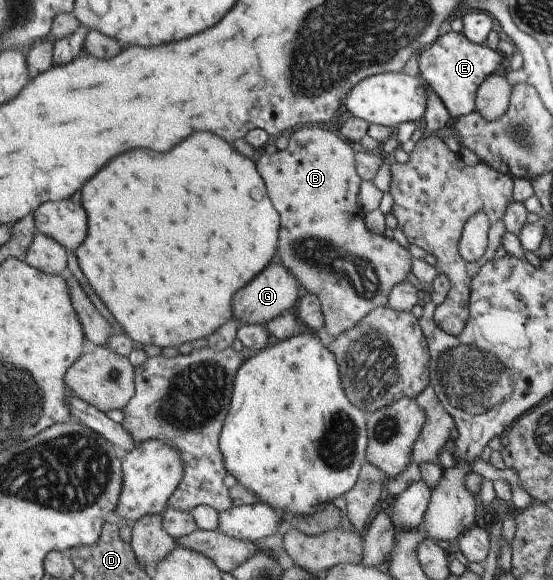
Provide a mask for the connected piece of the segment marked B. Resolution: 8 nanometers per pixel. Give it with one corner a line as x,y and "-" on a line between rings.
302,126
301,129
295,130
290,135
290,144
285,150
279,150
276,154
261,153
257,161
257,169
267,185
267,193
269,199
273,201
275,209
279,211
281,217
281,231
279,231
279,243
277,243
277,251
280,262
299,279
299,283
306,290
306,293
313,293
319,297
321,301
321,309
325,314
326,332
334,337
340,336
341,333
350,330
355,325
360,324
375,308
388,306
389,296
393,289
400,283
405,283
407,275
412,273
413,262
416,260
405,247
402,247
394,239
389,239
384,235
377,235
365,223
364,210
359,205
359,193
361,193
361,176
357,171
355,149
351,149
351,143
347,139
341,139
333,130
329,131
329,127
324,126

